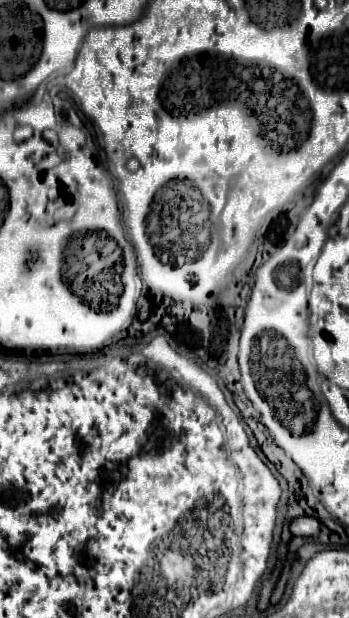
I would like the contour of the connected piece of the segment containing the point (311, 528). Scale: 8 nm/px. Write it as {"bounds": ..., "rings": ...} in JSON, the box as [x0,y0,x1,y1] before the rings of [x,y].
{"bounds":[291,517,321,537],"rings":[[[297,517],[291,523],[291,533],[299,537],[315,537],[321,531],[321,523],[315,517]]]}

